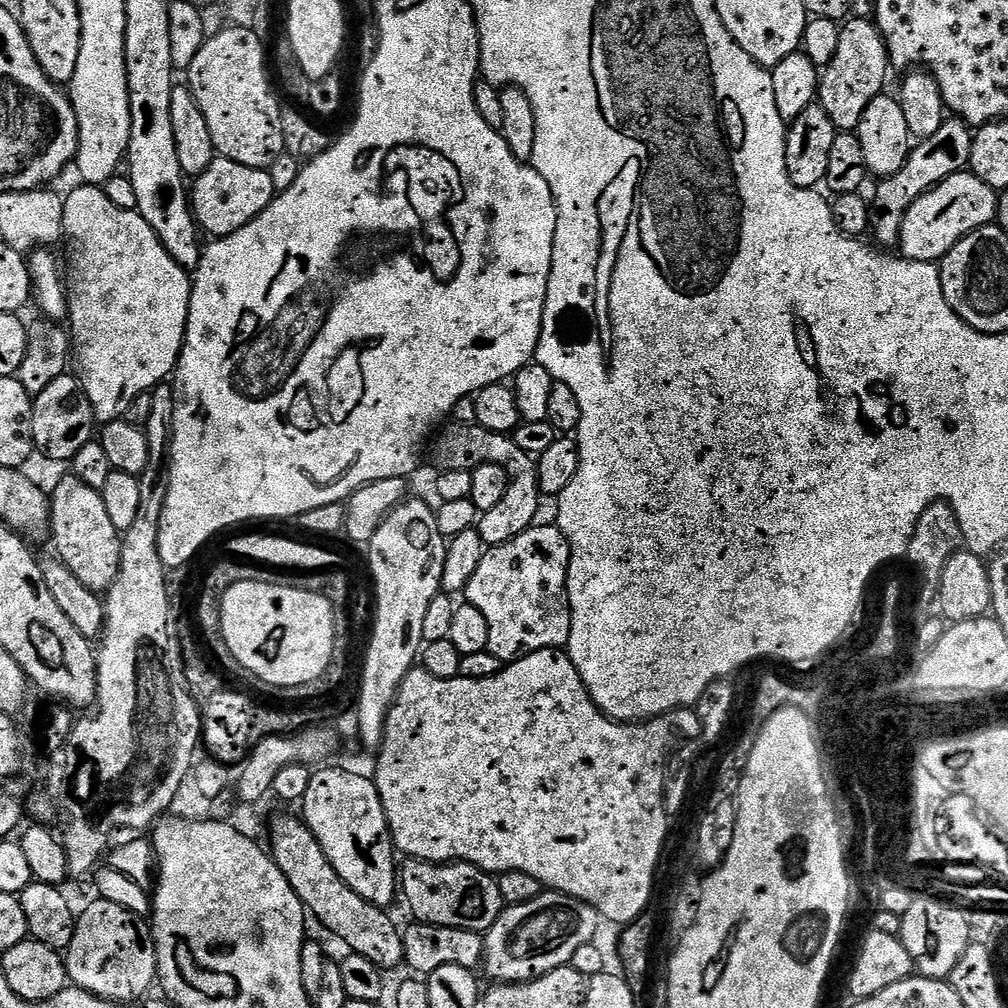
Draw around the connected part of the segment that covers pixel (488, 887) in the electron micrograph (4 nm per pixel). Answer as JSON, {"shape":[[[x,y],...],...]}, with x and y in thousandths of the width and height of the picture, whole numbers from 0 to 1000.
{"shape":[[[402,852],[395,861],[395,881],[399,886],[399,893],[405,896],[414,914],[422,917],[434,917],[440,920],[454,920],[458,923],[475,925],[477,927],[490,919],[496,910],[498,894],[494,887],[494,875],[487,865],[480,865],[469,857],[449,855],[447,857],[428,857],[422,853]]]}

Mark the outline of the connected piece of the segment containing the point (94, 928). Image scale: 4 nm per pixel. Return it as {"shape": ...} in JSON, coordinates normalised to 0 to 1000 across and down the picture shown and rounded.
{"shape":[[[98,891],[92,894],[83,906],[75,909],[72,934],[65,941],[68,973],[89,986],[111,992],[116,998],[123,998],[130,992],[142,993],[157,972],[150,920],[113,895]]]}

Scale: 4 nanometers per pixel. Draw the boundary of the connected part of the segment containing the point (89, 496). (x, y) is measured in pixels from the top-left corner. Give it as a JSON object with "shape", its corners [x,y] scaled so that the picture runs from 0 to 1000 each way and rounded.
{"shape":[[[66,470],[56,480],[56,485],[51,485],[50,499],[52,510],[50,513],[50,536],[56,539],[55,551],[91,587],[96,589],[106,588],[108,581],[117,571],[119,561],[119,537],[121,529],[115,525],[113,518],[105,510],[105,498],[101,498],[98,487],[91,485],[85,478],[72,470]]]}

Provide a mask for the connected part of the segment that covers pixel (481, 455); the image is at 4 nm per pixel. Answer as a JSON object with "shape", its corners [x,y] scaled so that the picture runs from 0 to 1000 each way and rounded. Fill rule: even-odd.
{"shape":[[[444,419],[436,431],[428,434],[428,444],[427,456],[436,469],[446,466],[468,467],[479,458],[498,462],[498,466],[502,466],[504,481],[498,498],[494,498],[490,506],[479,509],[474,516],[474,527],[481,542],[500,540],[503,536],[514,534],[514,530],[533,519],[532,507],[536,504],[538,489],[532,469],[532,456],[522,450],[522,446],[514,446],[512,439],[503,432],[479,425],[473,420]]]}

